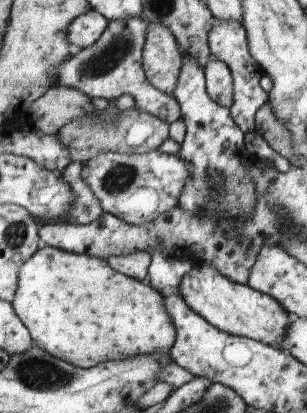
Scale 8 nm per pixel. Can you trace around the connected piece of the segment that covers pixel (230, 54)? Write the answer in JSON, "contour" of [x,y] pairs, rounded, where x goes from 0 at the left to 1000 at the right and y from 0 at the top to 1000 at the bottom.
{"contour":[[[700,48],[678,77],[678,111],[687,136],[730,150],[752,174],[759,191],[759,247],[746,264],[775,312],[801,324],[831,317],[831,278],[870,252],[873,228],[853,218],[844,196],[857,186],[853,160],[821,140],[805,107],[795,63],[769,48]]]}

